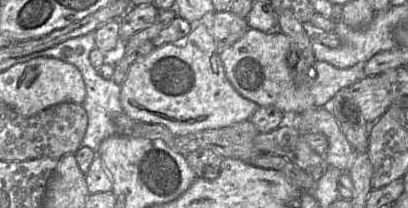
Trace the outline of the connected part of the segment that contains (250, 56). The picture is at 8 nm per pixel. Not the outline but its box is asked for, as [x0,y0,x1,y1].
[220,25,366,116]

